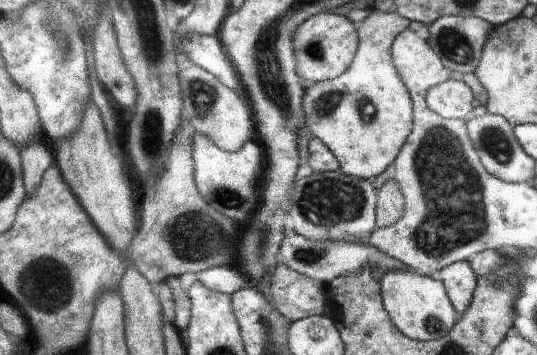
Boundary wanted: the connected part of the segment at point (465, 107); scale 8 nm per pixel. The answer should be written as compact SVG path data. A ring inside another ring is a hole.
M443 81L431 87L425 95L428 109L443 118L470 119L473 114L473 93L463 81Z

